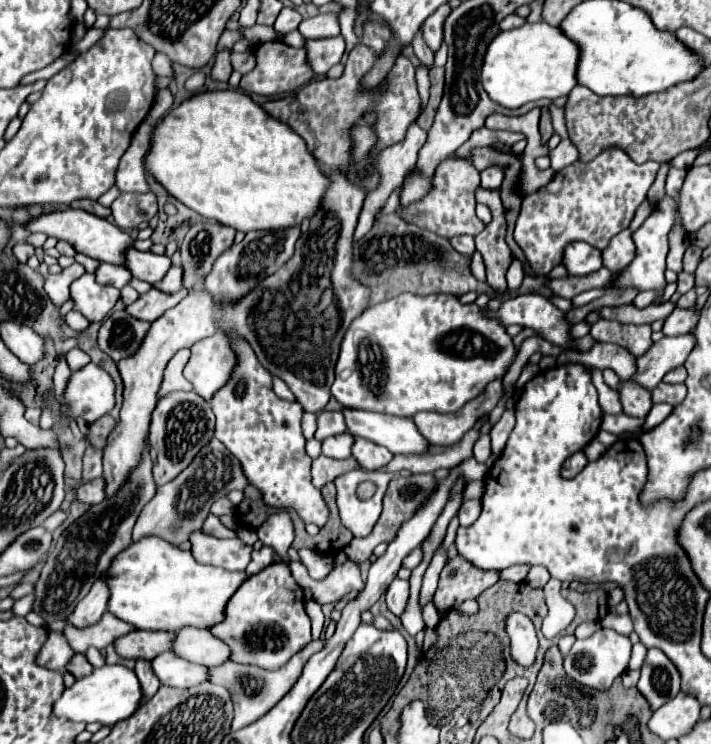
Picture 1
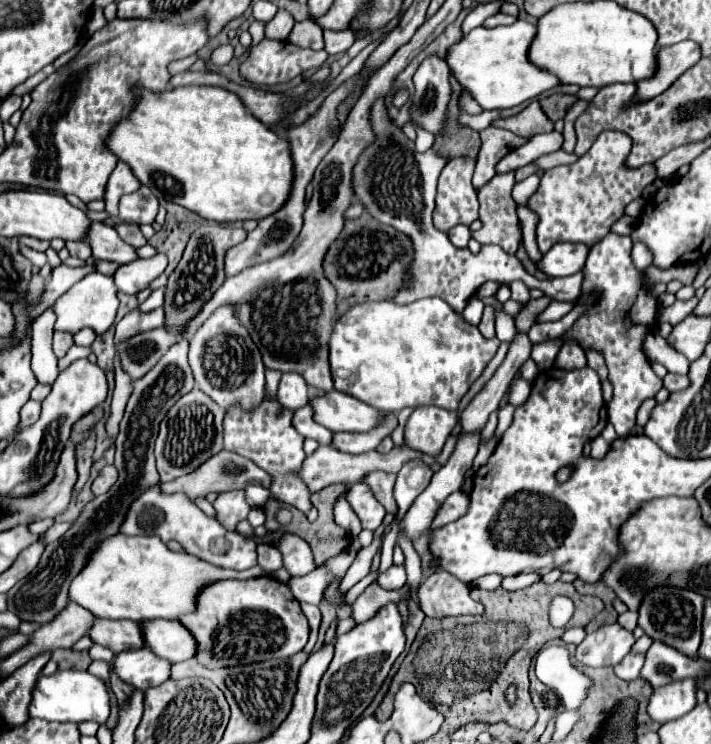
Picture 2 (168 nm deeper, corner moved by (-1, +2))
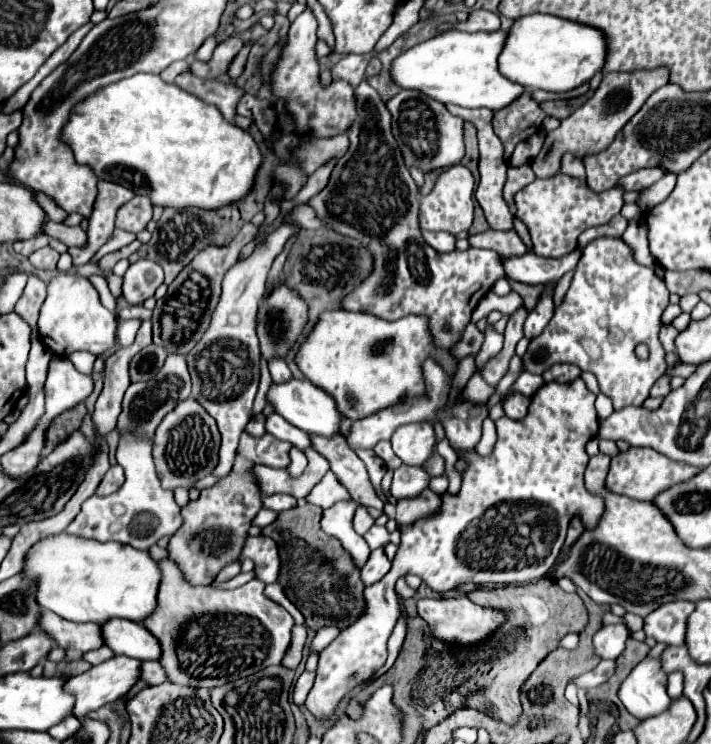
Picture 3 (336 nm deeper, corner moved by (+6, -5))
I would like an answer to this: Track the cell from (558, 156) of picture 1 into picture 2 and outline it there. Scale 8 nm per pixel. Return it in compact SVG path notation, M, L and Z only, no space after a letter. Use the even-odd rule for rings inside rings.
M557 131L533 135L523 147L511 151L511 155L505 155L505 157L499 161L497 173L507 173L507 171L513 171L513 169L525 167L527 163L535 161L537 157L561 149L561 143L563 143L563 135L557 133Z

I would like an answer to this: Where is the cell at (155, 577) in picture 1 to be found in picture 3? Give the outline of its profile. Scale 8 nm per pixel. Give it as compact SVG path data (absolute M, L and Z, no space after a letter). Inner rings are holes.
M64 532L38 542L28 554L24 572L36 578L38 584L36 598L42 608L52 610L58 616L72 622L96 622L96 624L104 624L108 622L108 618L126 618L134 622L142 622L142 618L148 618L148 614L156 610L156 592L162 578L158 562L148 552L136 550L120 542L96 542L90 538L68 536Z

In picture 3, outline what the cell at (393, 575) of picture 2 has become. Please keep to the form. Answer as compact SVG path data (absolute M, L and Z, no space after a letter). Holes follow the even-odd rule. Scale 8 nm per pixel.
M382 548L372 550L366 566L362 568L362 582L364 582L364 586L376 584L380 578L384 578L384 574L388 574L390 568L392 568L392 562L386 558L384 550Z

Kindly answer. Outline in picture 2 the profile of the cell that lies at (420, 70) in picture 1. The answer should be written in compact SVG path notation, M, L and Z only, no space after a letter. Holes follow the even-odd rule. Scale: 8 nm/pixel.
M417 129L417 139L415 139L415 145L417 145L417 151L419 153L423 153L423 151L427 151L431 145L433 145L433 135L431 133L427 133L425 129Z

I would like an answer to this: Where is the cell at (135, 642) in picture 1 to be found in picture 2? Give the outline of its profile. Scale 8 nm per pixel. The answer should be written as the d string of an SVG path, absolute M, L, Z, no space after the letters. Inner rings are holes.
M95 619L87 635L93 639L93 643L109 647L113 653L141 649L145 645L139 623L129 619L119 619L119 621Z

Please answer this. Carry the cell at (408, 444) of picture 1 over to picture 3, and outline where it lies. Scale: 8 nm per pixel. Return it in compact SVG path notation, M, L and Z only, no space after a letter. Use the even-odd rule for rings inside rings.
M292 378L286 384L272 384L268 392L268 402L274 406L276 414L284 416L290 424L298 426L308 434L320 434L324 438L332 438L332 434L340 434L340 424L344 416L340 416L340 410L336 408L336 400L332 400L330 394L326 394L324 390L320 390L308 380Z

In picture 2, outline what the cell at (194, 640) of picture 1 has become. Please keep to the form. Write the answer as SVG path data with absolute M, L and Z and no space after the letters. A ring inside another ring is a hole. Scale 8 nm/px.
M147 619L141 621L143 641L155 655L171 663L195 657L195 639L179 621Z

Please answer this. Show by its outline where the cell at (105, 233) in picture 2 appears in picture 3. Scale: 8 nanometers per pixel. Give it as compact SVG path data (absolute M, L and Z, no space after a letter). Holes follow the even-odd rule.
M48 222L44 226L44 234L64 242L66 246L84 246L86 242L86 232L80 226L66 226L66 224L56 224L56 222Z

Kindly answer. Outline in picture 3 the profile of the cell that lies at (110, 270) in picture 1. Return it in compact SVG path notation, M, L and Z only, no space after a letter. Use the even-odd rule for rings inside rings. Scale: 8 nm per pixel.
M138 260L130 264L122 282L122 298L128 304L142 304L146 298L154 296L156 288L162 284L164 274L160 266L152 260Z

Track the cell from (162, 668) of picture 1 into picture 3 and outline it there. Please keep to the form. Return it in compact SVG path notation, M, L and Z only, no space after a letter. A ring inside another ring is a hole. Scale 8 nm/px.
M112 656L110 660L106 660L98 666L92 666L88 672L66 680L66 684L68 684L66 688L76 694L74 716L82 718L84 714L88 714L92 710L98 710L104 704L110 704L110 702L116 702L116 700L124 698L132 690L132 686L136 686L136 682L140 682L140 672L142 672L142 662L132 660L128 656Z

